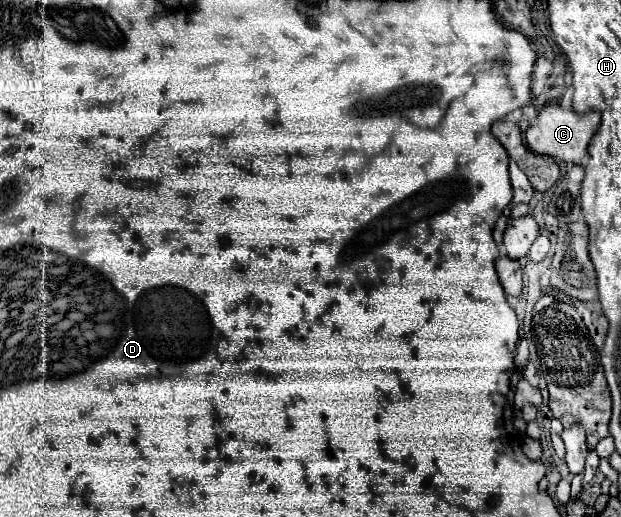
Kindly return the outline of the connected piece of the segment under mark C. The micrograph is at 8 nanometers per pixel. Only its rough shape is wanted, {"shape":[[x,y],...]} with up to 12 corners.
{"shape":[[551,102],[525,140],[535,154],[583,164],[601,124]]}

